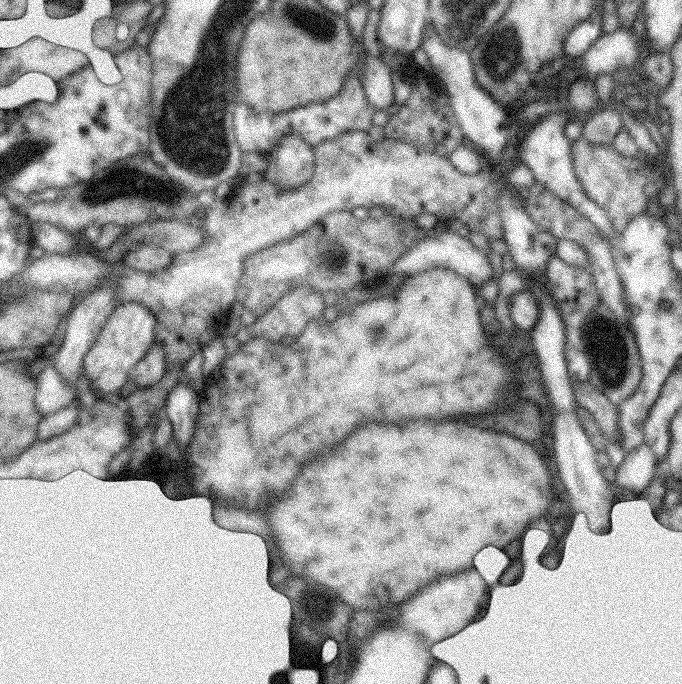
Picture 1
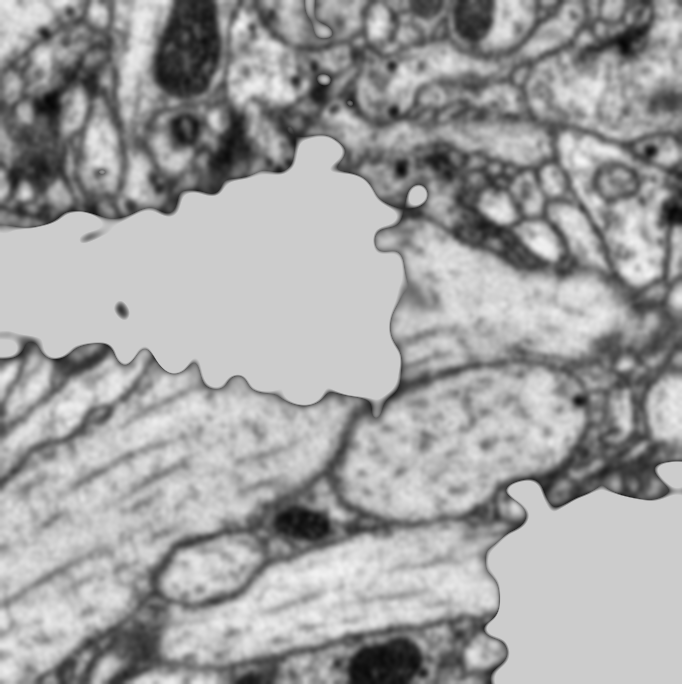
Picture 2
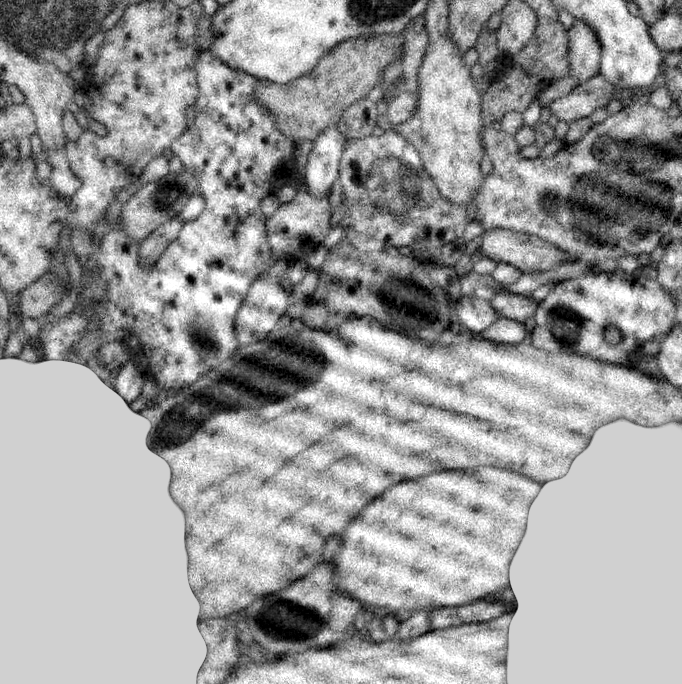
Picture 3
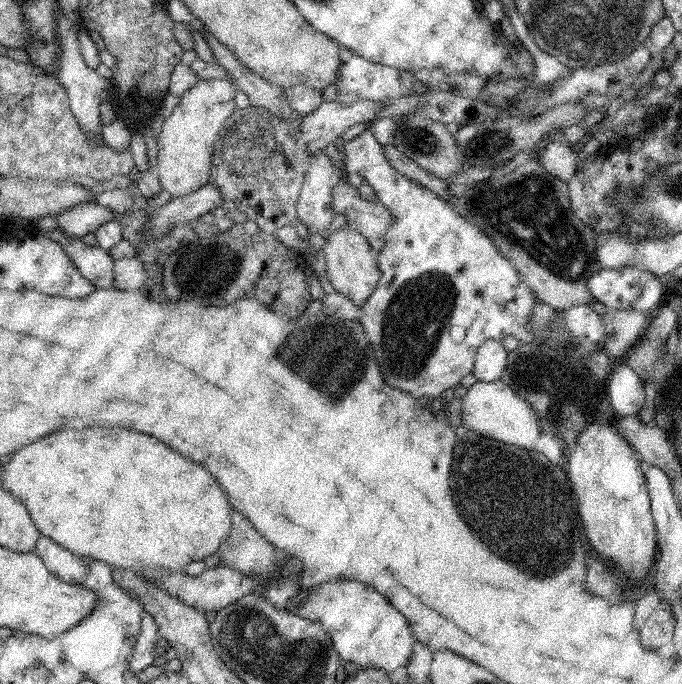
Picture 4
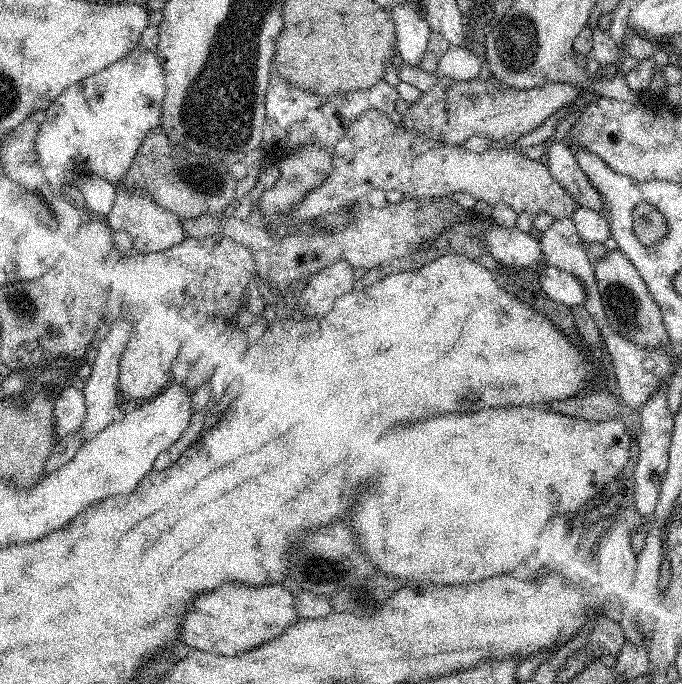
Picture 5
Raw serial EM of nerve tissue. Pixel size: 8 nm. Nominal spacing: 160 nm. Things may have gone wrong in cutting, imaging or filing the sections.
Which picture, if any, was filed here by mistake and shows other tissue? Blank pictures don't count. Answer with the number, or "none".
none

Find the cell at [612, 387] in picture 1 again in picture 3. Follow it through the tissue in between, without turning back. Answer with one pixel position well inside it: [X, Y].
[518, 308]

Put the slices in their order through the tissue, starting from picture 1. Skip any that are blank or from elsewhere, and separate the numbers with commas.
1, 5, 2, 3, 4

